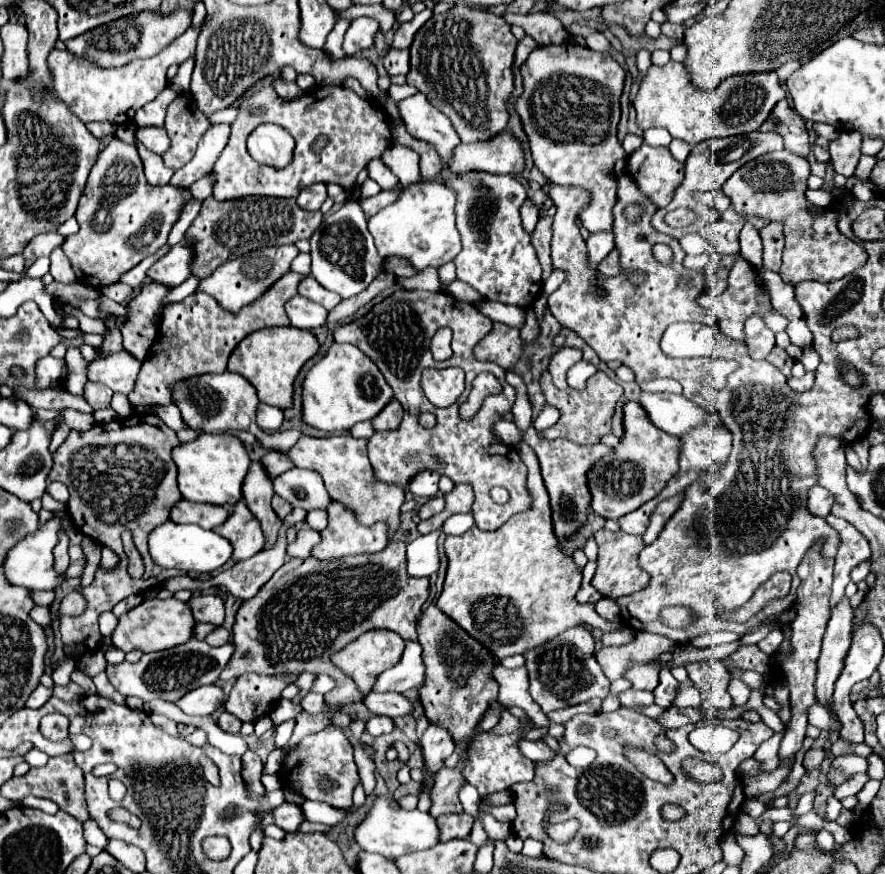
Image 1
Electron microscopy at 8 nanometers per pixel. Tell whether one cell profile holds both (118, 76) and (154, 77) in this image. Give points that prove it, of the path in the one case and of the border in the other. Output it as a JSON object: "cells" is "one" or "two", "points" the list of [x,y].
{"cells":"one","points":[[143,77]]}

